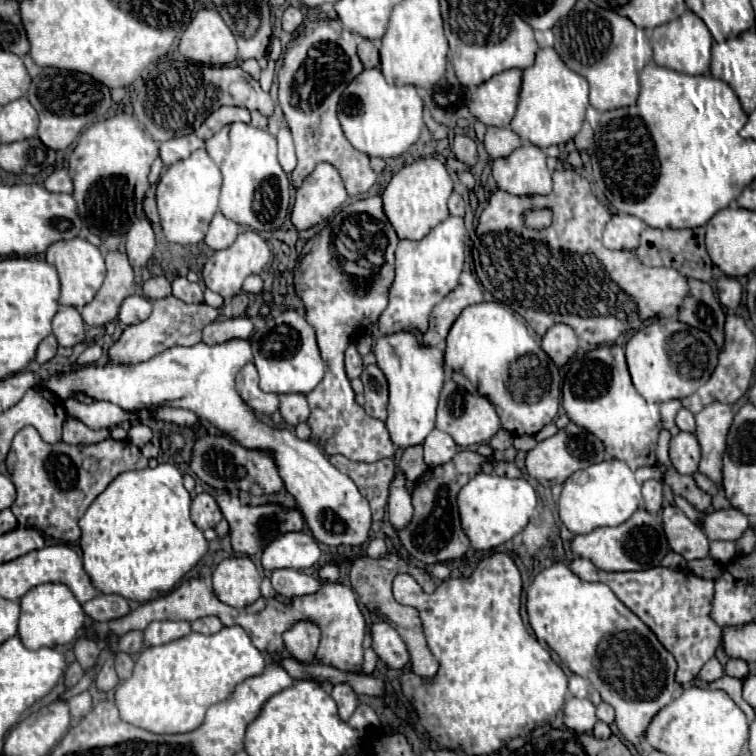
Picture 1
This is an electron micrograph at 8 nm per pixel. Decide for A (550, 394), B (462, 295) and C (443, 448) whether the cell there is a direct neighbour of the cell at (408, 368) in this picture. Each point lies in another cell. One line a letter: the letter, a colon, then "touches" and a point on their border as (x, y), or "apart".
A: touches (443, 356)
B: touches (425, 346)
C: touches (428, 435)

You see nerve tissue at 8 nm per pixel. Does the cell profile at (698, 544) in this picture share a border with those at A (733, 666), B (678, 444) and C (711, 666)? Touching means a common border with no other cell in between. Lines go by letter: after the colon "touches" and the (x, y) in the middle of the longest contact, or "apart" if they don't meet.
A: apart
B: apart
C: apart

